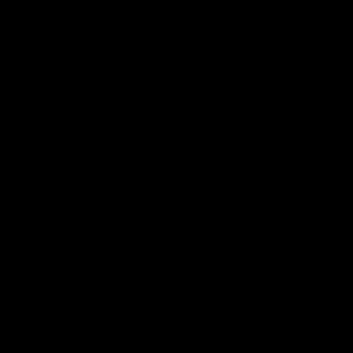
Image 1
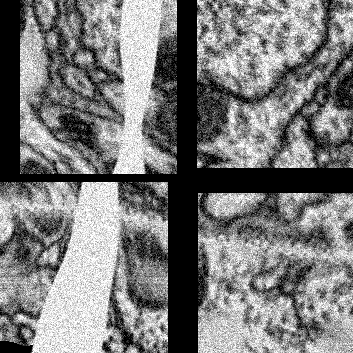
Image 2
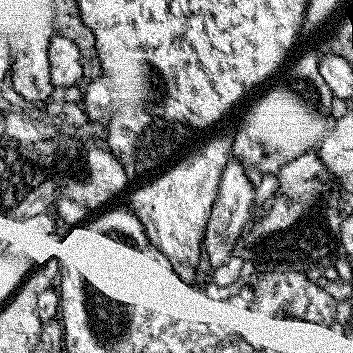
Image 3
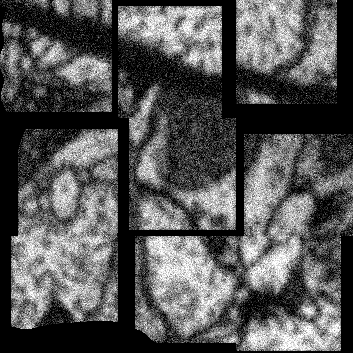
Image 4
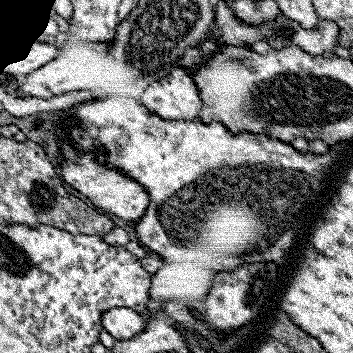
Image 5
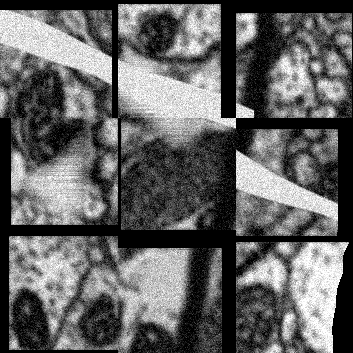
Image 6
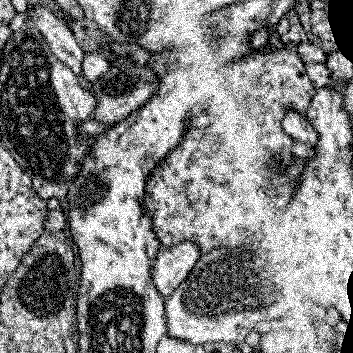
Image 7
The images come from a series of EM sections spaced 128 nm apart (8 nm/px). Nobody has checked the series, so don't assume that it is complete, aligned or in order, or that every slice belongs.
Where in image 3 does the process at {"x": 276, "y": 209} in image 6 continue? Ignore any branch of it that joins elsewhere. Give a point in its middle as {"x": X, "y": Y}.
{"x": 299, "y": 98}

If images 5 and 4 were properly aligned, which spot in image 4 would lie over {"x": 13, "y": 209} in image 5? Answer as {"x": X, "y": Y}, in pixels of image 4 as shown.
{"x": 100, "y": 312}

